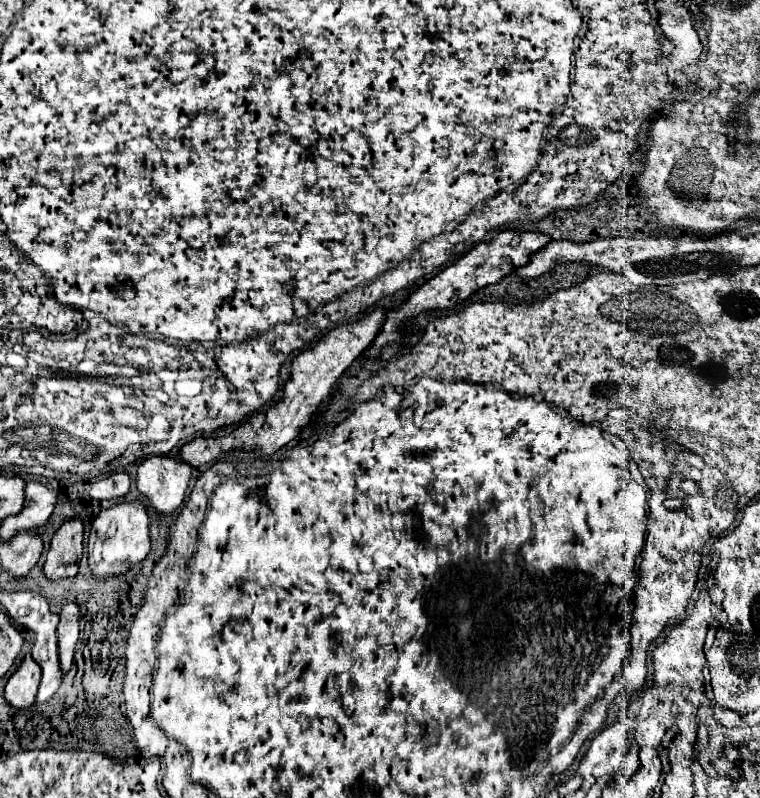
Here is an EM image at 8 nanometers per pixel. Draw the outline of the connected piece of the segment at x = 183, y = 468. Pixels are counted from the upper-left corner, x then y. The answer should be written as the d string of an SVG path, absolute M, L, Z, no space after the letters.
M174 455L174 457L148 457L138 467L138 489L144 495L148 495L150 503L154 505L154 509L158 509L158 513L174 513L184 501L190 477L192 477L192 465L182 461L178 455Z

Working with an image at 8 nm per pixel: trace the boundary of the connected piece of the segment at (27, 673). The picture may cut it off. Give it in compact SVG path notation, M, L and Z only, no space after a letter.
M28 653L6 683L6 699L12 707L32 707L40 685L40 665Z

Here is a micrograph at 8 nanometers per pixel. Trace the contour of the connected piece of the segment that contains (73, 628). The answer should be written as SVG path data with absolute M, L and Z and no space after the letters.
M66 603L60 613L60 625L58 625L58 645L60 645L60 665L62 671L68 671L72 667L74 647L78 643L80 635L80 609L78 603Z

